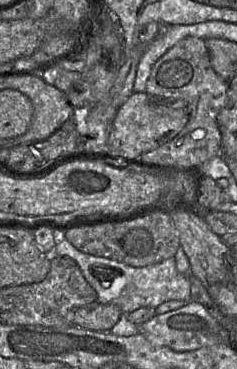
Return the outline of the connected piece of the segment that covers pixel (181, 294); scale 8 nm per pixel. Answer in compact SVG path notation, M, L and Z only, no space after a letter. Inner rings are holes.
M175 257L145 267L132 267L113 259L105 259L120 269L116 277L108 278L107 285L113 280L111 285L109 287L96 285L89 274L86 274L85 279L96 291L100 303L116 305L125 317L139 308L156 308L170 300L190 301L190 277L178 272Z

